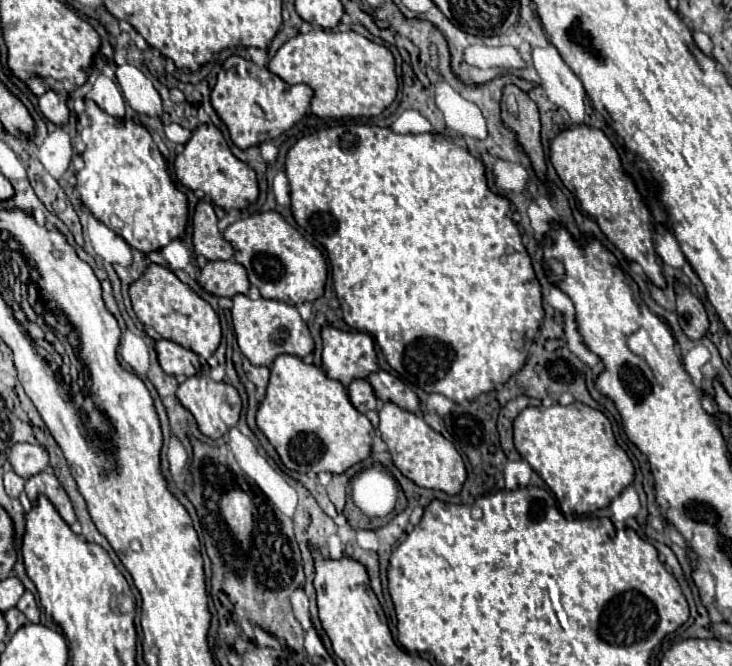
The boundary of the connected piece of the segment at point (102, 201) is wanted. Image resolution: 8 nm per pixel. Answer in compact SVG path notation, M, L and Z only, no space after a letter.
M90 98L84 100L84 112L78 116L80 124L80 138L84 142L84 152L80 154L84 160L84 168L76 174L78 182L74 190L78 192L82 204L90 210L94 218L106 224L112 232L122 236L132 248L148 254L164 248L174 238L184 236L188 224L188 204L186 196L174 186L170 174L166 172L166 162L154 144L150 132L142 126L132 122L130 118L116 122L110 114L96 106Z

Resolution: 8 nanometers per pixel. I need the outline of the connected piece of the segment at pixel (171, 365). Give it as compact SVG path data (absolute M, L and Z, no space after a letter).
M164 338L156 340L154 348L158 354L158 364L164 372L172 376L194 376L200 372L200 360L192 350L186 350L180 344L174 344Z

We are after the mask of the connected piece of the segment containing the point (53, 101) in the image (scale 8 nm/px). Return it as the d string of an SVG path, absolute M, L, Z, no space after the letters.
M48 90L38 98L38 108L56 126L64 126L68 122L68 108L66 108L66 98L60 98L56 92Z

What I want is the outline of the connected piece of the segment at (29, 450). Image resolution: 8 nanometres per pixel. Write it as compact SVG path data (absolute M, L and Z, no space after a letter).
M14 444L8 460L12 470L24 480L48 468L48 452L38 444Z

